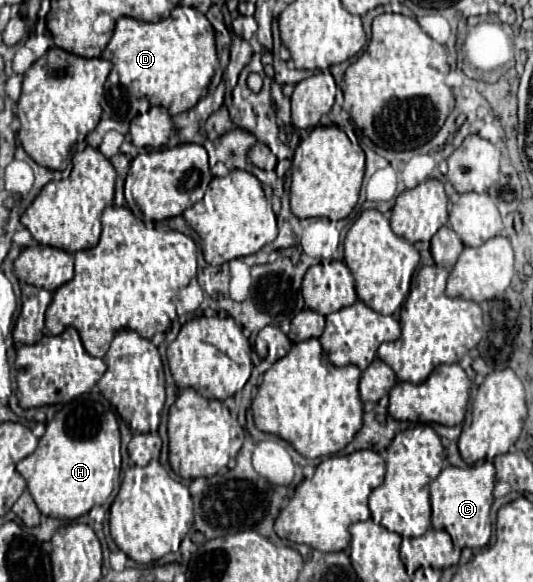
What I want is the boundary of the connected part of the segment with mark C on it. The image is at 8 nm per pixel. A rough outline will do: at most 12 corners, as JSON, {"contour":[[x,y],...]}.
{"contour":[[447,466],[429,485],[431,525],[459,548],[492,535],[495,466]]}

